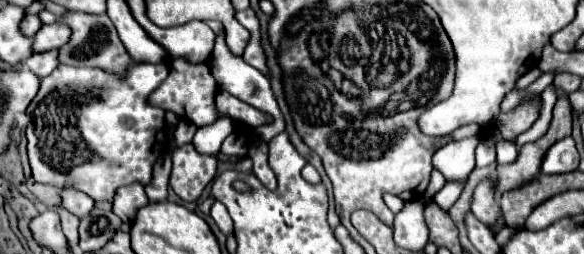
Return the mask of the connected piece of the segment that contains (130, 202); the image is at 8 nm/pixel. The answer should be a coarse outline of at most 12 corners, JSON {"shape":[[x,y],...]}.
{"shape":[[141,182],[117,190],[113,212],[131,222],[149,202]]}

